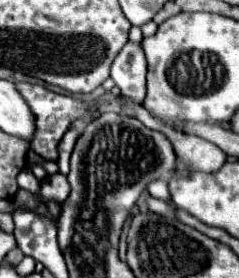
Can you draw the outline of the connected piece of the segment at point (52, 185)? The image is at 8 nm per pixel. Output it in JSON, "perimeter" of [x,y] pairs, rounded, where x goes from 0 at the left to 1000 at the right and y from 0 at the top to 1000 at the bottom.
{"perimeter":[[[230,626],[230,633],[205,633],[197,647],[180,647],[172,705],[180,705],[188,727],[205,727],[205,719],[272,727],[272,705],[289,705],[289,655],[280,655],[280,640],[264,626]]]}

